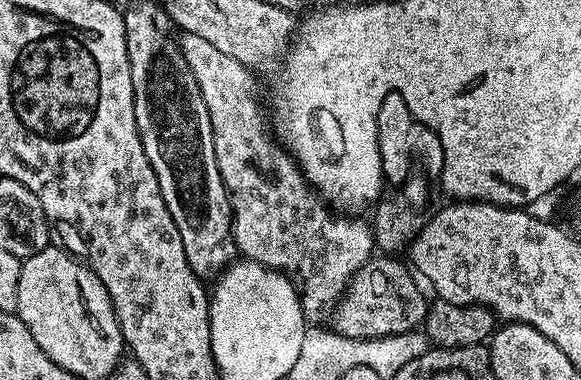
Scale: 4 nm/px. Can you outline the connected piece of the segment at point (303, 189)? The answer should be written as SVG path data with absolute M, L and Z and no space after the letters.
M180 33L177 41L181 48L181 56L185 56L185 64L189 64L189 72L197 80L197 88L201 88L201 96L205 100L205 108L209 108L209 124L213 128L213 152L217 152L217 172L221 172L221 180L227 189L227 195L231 201L231 235L235 241L235 249L244 259L252 262L259 262L262 266L268 266L274 270L280 270L287 276L290 282L295 286L295 291L299 294L299 303L303 309L303 317L308 323L315 324L318 318L326 319L334 311L335 303L343 295L347 288L347 283L351 281L352 276L366 264L376 249L373 230L370 225L362 222L359 216L340 216L333 212L332 207L319 197L319 193L307 182L303 170L298 162L292 158L283 145L281 145L269 125L269 114L263 111L263 106L259 103L259 94L255 91L255 80L251 76L252 71L246 66L242 66L233 56L225 56L225 52L220 52L215 45L209 44L209 40L204 40L201 36Z

